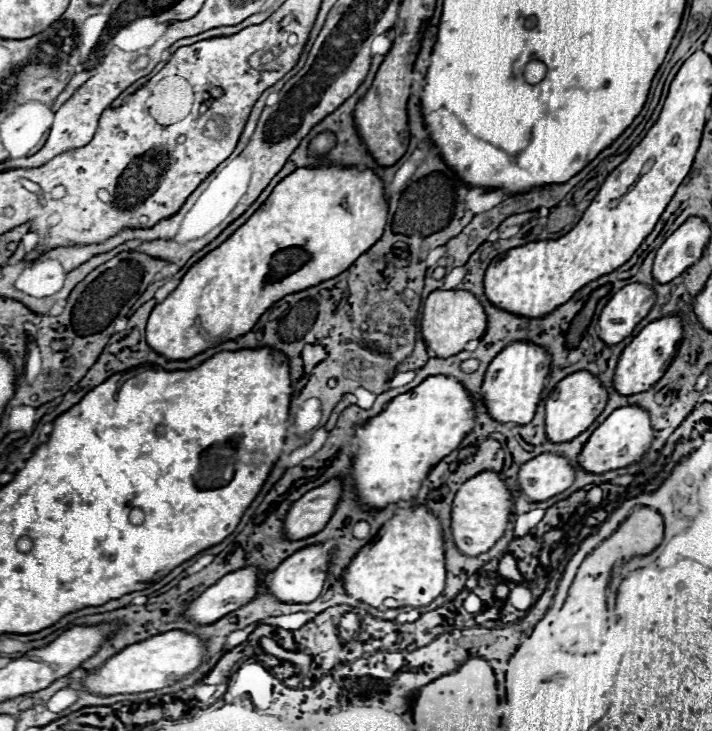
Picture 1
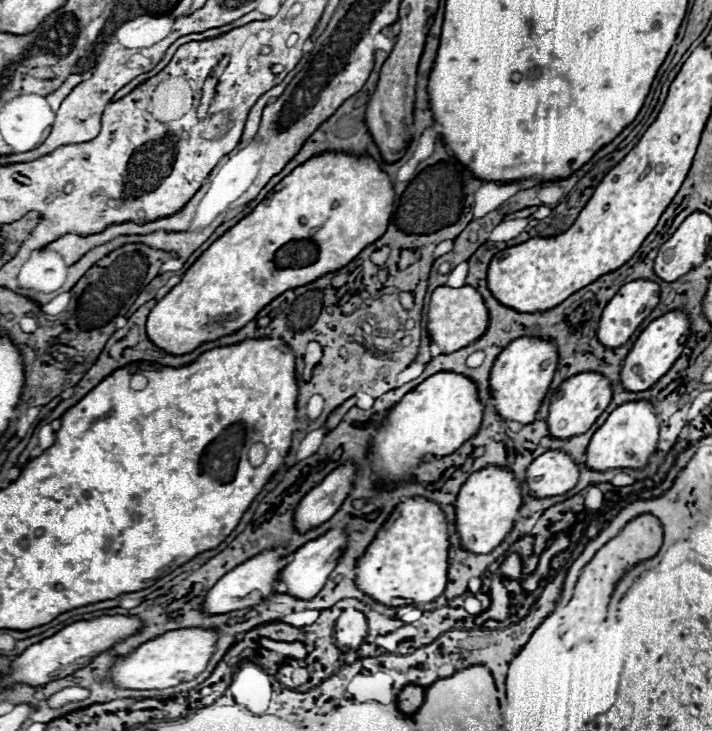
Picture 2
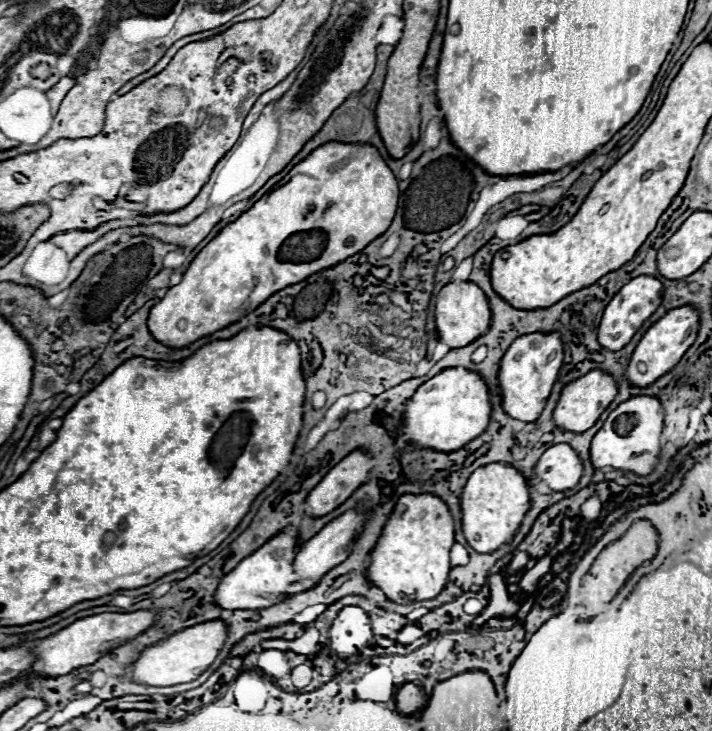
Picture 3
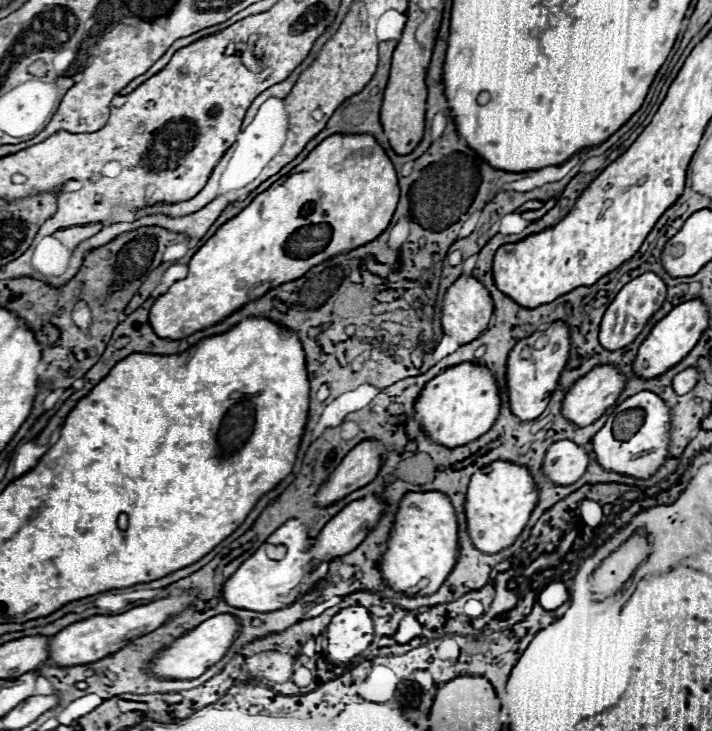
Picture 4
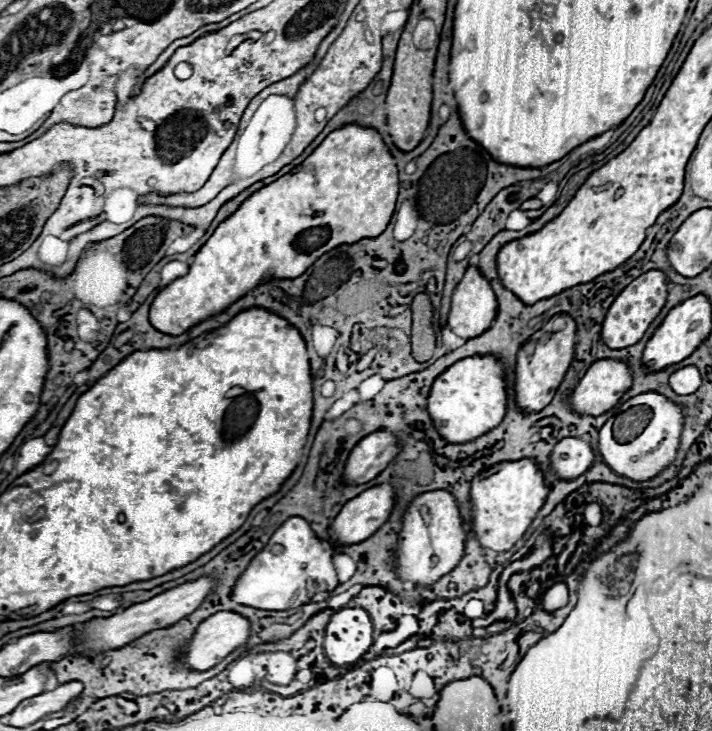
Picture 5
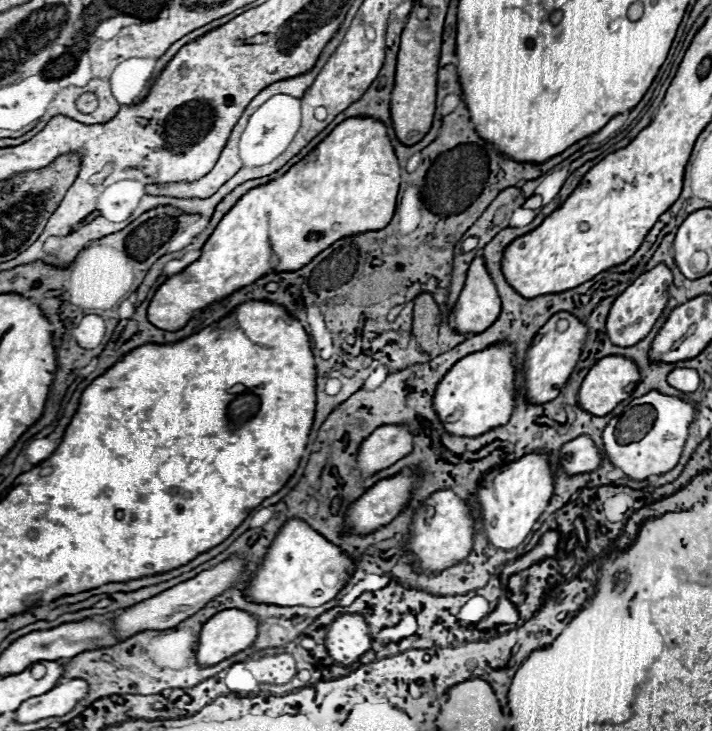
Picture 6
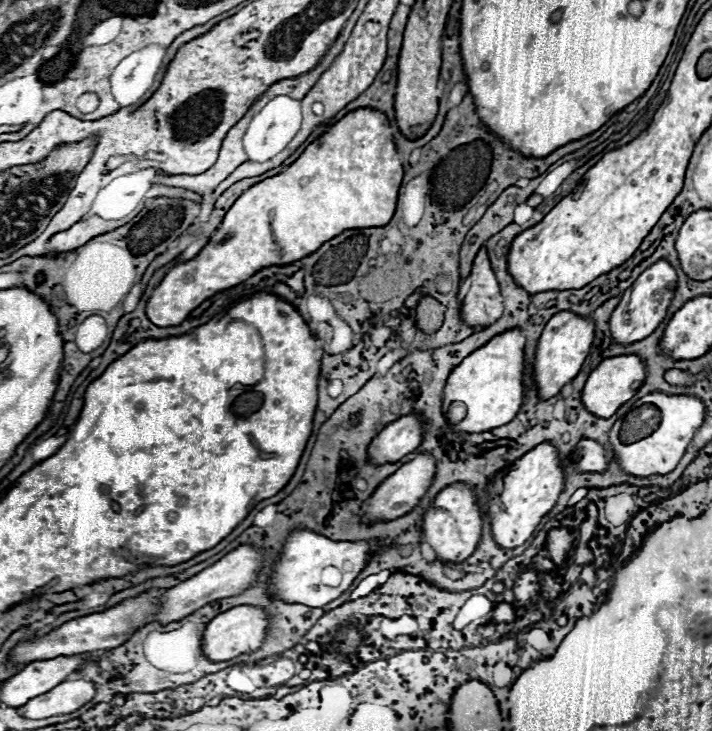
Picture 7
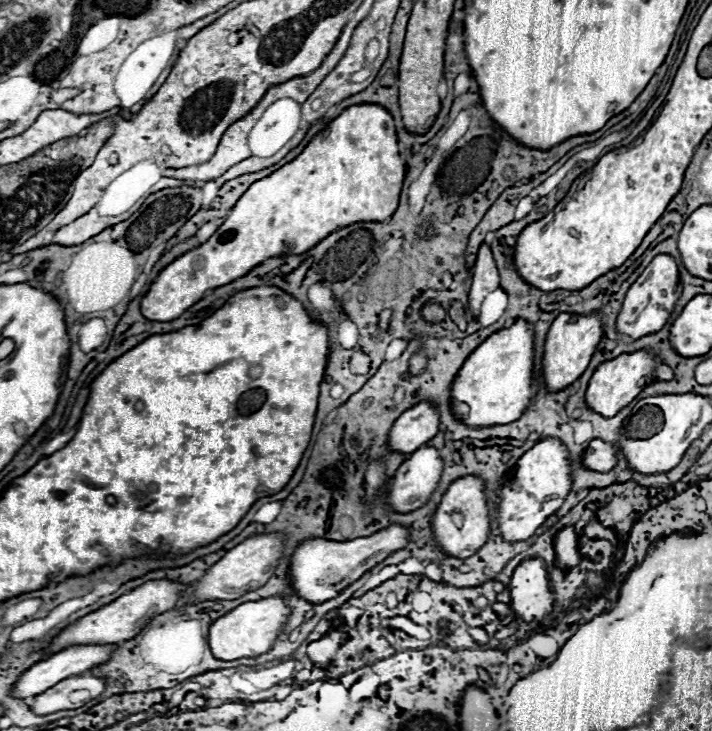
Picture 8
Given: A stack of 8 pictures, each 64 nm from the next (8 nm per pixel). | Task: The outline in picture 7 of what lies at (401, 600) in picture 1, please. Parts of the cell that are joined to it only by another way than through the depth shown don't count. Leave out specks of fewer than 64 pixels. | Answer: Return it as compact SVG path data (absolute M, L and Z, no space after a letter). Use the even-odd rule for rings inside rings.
M452 484L444 488L428 508L422 532L424 542L434 548L436 558L442 562L464 562L468 556L472 556L482 538L482 512L474 488L468 484Z

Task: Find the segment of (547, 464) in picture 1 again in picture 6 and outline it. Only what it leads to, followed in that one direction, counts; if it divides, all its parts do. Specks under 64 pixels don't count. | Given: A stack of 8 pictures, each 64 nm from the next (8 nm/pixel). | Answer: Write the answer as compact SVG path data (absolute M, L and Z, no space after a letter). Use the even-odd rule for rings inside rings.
M588 436L566 442L560 452L560 466L566 474L584 474L600 468L602 454Z

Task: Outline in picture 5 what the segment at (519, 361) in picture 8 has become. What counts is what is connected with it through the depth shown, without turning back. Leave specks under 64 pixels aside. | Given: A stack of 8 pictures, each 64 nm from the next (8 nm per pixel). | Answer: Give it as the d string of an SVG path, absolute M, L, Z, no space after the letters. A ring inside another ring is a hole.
M468 356L460 362L454 362L436 382L432 384L428 396L428 412L434 420L436 430L448 442L460 444L476 440L488 430L496 428L506 416L506 368L498 356Z

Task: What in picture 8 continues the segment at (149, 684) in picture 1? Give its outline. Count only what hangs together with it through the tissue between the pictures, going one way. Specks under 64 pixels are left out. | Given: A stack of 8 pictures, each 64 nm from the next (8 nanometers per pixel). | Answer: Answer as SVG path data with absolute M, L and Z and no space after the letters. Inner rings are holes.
M272 596L256 602L244 602L236 606L232 612L218 618L210 626L210 634L208 634L212 654L220 660L238 660L238 658L256 658L272 650L274 642L278 640L290 616L290 602L292 600L286 596Z

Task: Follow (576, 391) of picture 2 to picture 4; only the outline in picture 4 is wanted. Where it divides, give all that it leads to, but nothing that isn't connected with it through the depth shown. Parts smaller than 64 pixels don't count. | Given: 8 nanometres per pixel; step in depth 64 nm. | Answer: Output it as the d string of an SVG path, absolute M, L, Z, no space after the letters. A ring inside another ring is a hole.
M612 364L594 366L584 378L580 378L566 394L562 402L564 416L576 426L592 424L610 406L626 386L626 376Z

